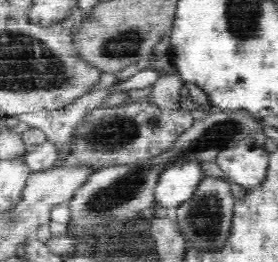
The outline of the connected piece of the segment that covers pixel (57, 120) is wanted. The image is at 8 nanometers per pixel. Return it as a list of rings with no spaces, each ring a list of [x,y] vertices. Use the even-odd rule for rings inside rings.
[[[107,88],[92,90],[89,94],[77,97],[60,109],[22,113],[16,119],[44,130],[47,138],[56,141],[59,149],[61,143],[77,129],[82,119],[86,118],[91,110],[98,108],[106,97],[109,97]]]

